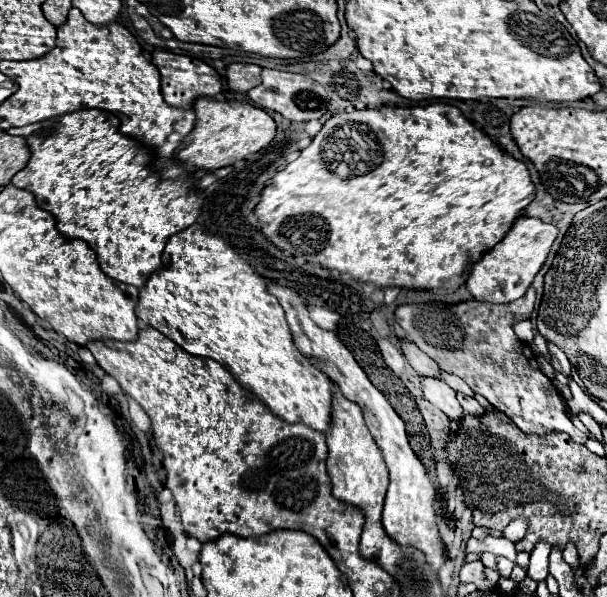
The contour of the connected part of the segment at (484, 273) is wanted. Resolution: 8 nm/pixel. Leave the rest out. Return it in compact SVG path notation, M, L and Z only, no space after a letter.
M518 217L502 243L498 243L492 251L484 253L484 257L472 267L466 289L474 295L476 301L486 303L512 303L520 299L532 285L536 273L542 269L556 235L556 225L546 225L534 217Z

